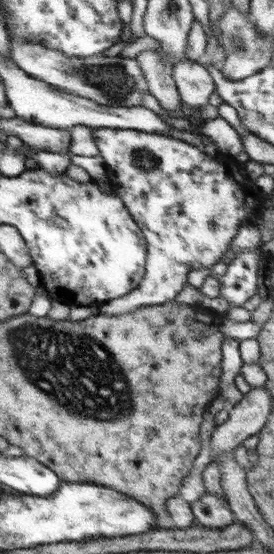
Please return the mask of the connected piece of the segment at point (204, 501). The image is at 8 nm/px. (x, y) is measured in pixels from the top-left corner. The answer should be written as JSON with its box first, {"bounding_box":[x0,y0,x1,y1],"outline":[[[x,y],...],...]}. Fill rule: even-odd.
{"bounding_box":[190,493,237,529],"outline":[[[205,493],[195,502],[190,504],[190,511],[193,515],[195,524],[212,528],[220,529],[232,525],[237,521],[236,515],[230,508],[228,499],[217,495],[217,493]]]}

